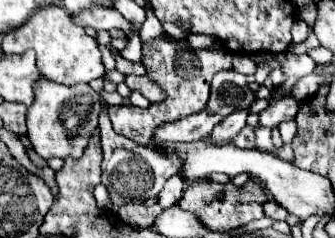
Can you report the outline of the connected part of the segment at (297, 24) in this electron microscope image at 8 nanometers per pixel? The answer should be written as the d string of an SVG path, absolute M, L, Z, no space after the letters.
M296 19L291 29L292 41L294 43L305 41L308 37L309 31L310 28L305 21L302 19Z

